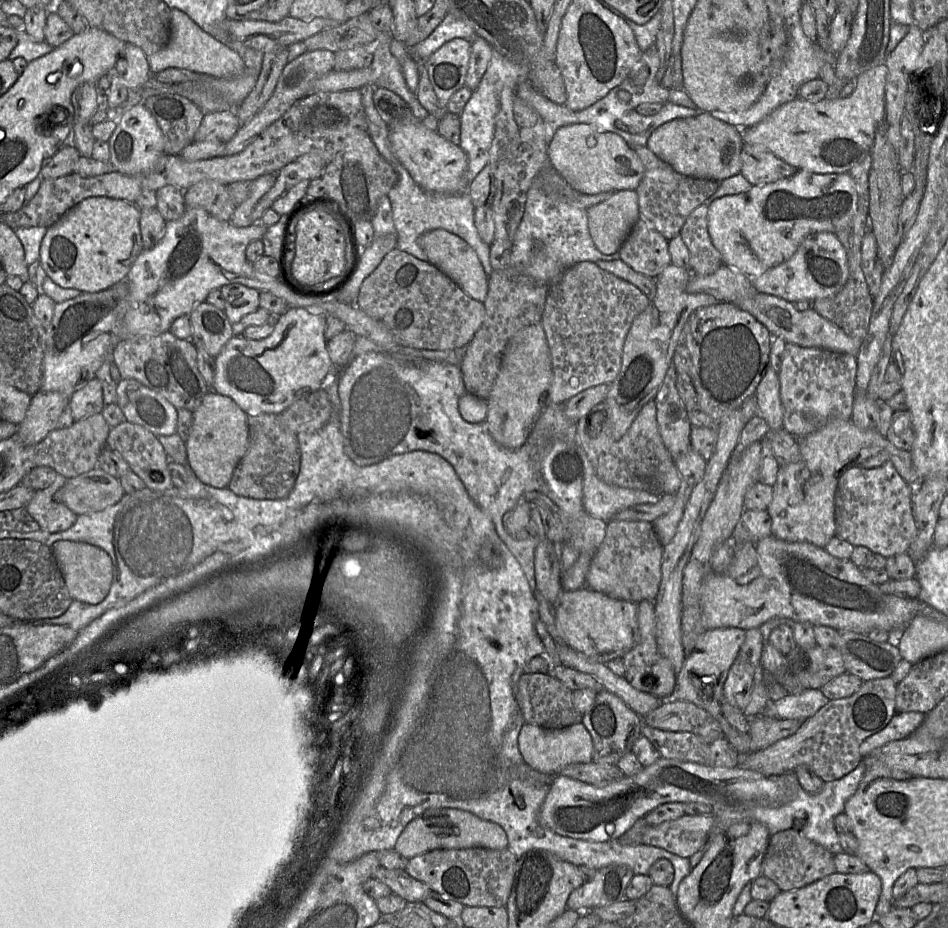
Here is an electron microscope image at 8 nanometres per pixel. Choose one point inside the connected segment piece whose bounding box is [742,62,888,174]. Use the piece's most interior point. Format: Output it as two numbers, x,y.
830,136

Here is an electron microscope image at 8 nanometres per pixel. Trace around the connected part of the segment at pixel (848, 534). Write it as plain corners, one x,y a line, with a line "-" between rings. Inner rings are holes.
889,460
875,468
863,468
859,465
848,467
840,474
835,493
836,536
854,547
864,546
886,558
907,552
917,532
911,498
913,487
915,486
910,486
902,478

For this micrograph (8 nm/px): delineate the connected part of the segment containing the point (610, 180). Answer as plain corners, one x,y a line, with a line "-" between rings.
587,124
560,127
548,145
547,156
550,165
567,183
583,194
636,191
644,176
643,163
620,136
598,131

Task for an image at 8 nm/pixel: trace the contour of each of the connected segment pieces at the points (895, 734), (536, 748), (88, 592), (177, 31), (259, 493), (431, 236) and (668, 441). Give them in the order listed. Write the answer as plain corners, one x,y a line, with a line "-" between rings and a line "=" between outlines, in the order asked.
896,712
890,722
879,732
869,736
860,746
863,757
883,745
909,737
923,722
925,713
=
524,723
518,736
518,747
527,766
553,776
568,764
592,761
594,750
592,736
582,723
560,729
=
69,540
55,542
51,550
73,599
97,604
106,598
114,579
113,560
106,551
86,542
=
177,8
171,9
170,13
169,42
149,56
149,66
153,75
161,70
175,67
219,79
235,78
246,71
244,59
234,49
204,31
185,12
=
248,415
249,447
237,465
228,488
236,495
255,499
286,498
295,486
300,470
297,436
281,421
280,415
=
434,229
423,233
418,244
432,265
456,283
469,297
484,303
488,293
488,276
477,254
465,240
447,230
=
672,361
655,397
659,432
674,461
691,447
690,434
693,428
679,396
676,378
677,371

